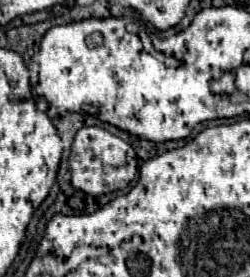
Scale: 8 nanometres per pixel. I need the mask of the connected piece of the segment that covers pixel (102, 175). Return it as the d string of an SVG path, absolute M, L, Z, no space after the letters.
M85 126L77 132L71 144L69 168L71 168L71 186L75 190L99 196L129 186L129 182L137 174L137 156L127 142L103 130L101 126Z

